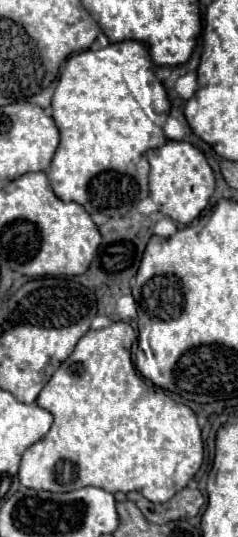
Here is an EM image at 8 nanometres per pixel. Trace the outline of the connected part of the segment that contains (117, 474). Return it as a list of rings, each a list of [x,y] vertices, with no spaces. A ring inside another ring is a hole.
[[[116,321],[100,331],[88,331],[72,355],[56,369],[36,399],[42,409],[52,413],[54,423],[52,429],[22,455],[18,479],[24,487],[36,491],[76,491],[90,485],[110,493],[138,491],[152,503],[166,503],[196,475],[204,457],[196,415],[152,381],[140,377],[131,359],[136,338],[134,329],[124,321]]]

